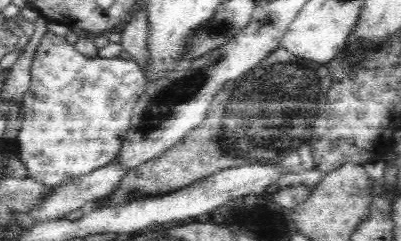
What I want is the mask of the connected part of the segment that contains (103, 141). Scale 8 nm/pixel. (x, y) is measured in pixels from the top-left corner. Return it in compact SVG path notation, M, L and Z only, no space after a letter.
M48 32L42 37L40 45L35 51L32 60L32 81L28 92L23 96L24 99L24 120L22 122L22 129L17 137L18 140L18 155L19 161L25 165L25 171L30 178L46 184L46 186L54 188L62 185L62 183L70 183L75 177L86 175L100 166L105 166L114 160L114 157L122 150L122 147L127 139L127 134L132 127L133 110L136 108L140 97L147 89L147 79L141 71L138 63L133 59L122 59L120 56L106 58L106 57L87 57L78 52L74 48L74 44L66 42L66 38Z

